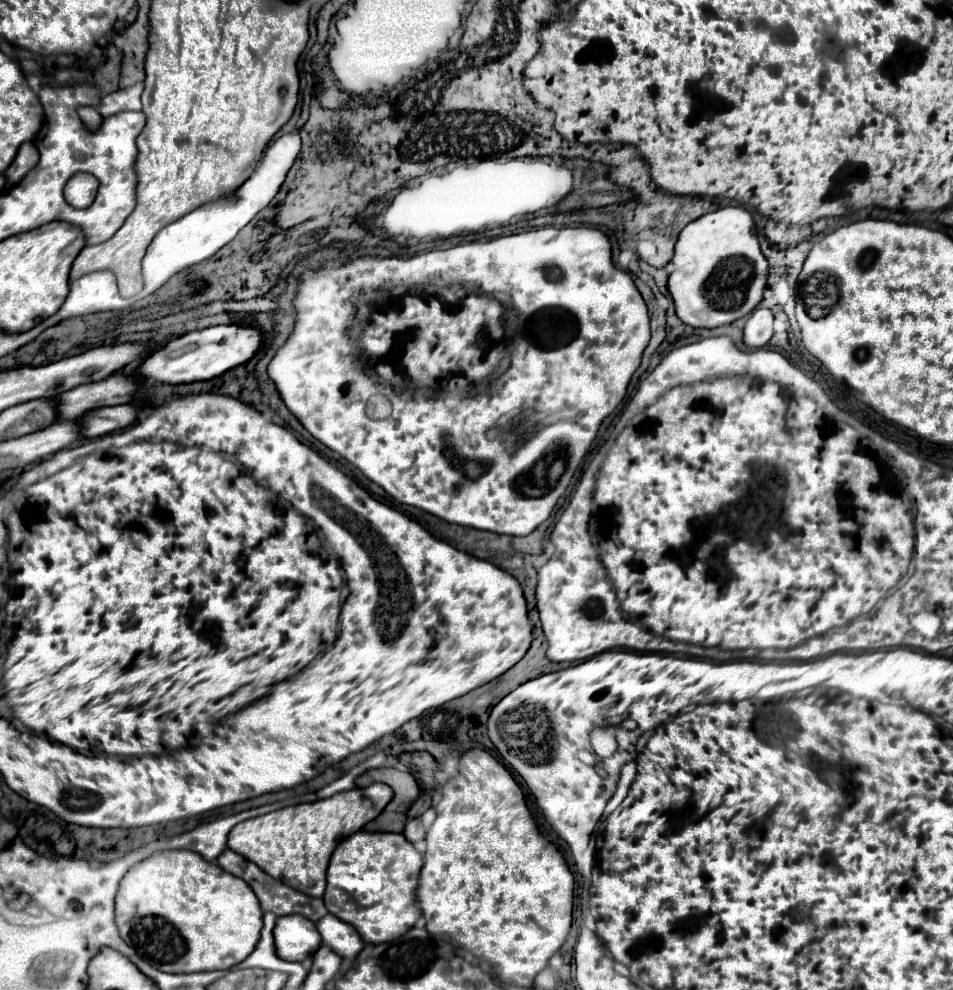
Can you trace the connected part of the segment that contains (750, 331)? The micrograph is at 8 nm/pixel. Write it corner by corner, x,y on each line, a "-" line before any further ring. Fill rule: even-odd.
756,308
756,312
750,314
746,326
744,326
744,342
750,348
762,348
772,338
772,322
774,316
766,308

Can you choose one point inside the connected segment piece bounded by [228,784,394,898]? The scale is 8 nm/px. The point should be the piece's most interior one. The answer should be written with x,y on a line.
294,844

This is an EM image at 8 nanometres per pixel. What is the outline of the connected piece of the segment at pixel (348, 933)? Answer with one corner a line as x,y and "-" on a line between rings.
332,914
324,916
324,920
320,920
316,924
316,928
322,936
322,944
332,948
340,956
354,960
358,956
358,952
364,948
364,942
360,940
358,932
350,924
338,920

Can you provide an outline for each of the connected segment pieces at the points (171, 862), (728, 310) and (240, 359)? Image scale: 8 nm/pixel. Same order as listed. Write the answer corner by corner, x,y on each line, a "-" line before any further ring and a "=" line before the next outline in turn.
168,850
126,872
116,892
116,926
122,940
162,972
228,970
256,948
262,910
244,880
228,876
196,852
=
726,206
716,212
700,216
680,232
680,238
676,242
676,254
672,258
668,290
674,298
676,314
684,324
692,328
716,328
732,324
742,316
748,316
762,302
766,278
768,278
768,260
760,252
752,214
742,206
=
212,326
204,330
194,330
184,336
178,336
152,352
138,368
138,374
142,378
150,378
162,384
186,384
186,382
198,382
198,380
210,380
214,376
224,374
226,370
244,364
254,356
254,352
260,348
262,334
254,328
244,326

